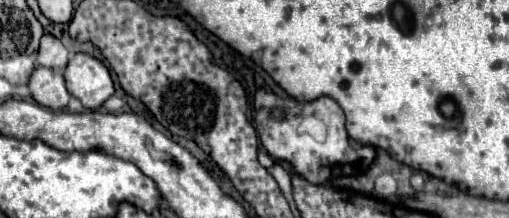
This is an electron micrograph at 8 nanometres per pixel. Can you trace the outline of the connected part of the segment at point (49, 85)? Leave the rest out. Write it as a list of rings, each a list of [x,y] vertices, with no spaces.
[[[36,67],[30,77],[30,95],[34,101],[38,101],[44,107],[50,107],[54,111],[64,109],[70,101],[70,93],[64,85],[62,73],[46,67]]]

